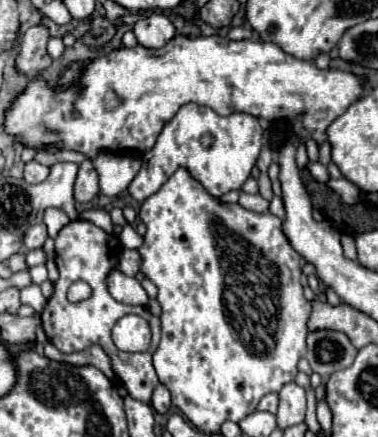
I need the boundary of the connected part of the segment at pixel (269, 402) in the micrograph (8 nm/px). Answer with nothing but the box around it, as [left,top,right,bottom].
[258,392,278,414]

